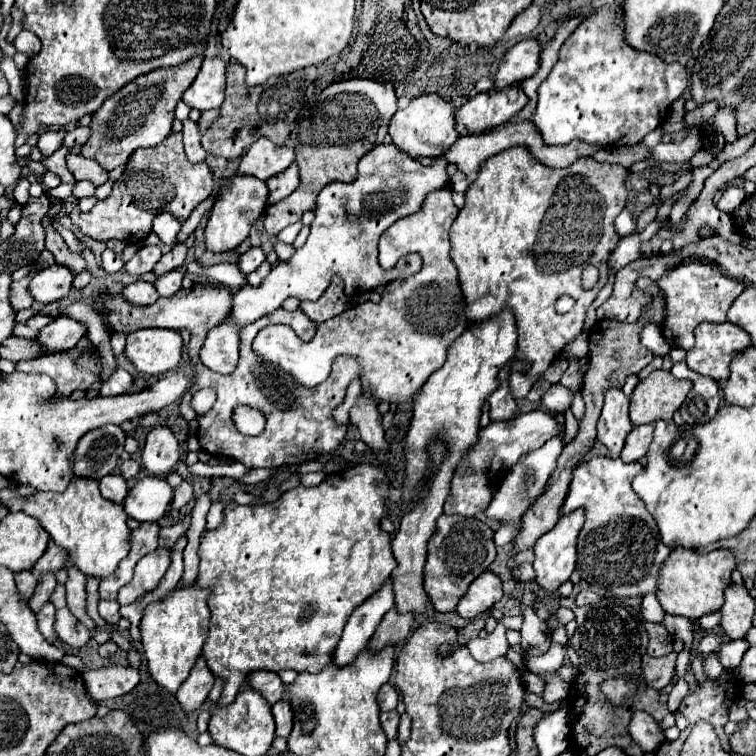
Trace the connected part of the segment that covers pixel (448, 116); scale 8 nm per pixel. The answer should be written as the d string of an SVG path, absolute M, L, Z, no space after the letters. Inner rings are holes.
M437 94L419 96L411 100L407 108L397 110L397 114L391 118L389 136L393 138L393 144L399 150L405 150L411 158L443 156L445 150L449 150L449 146L453 146L453 142L459 138L459 132L455 130L455 108Z

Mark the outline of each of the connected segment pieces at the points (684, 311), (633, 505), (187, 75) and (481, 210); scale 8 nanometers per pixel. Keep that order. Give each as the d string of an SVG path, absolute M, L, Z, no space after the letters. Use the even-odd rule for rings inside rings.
M681 262L671 272L663 274L657 280L657 286L665 294L667 318L663 324L663 338L669 346L677 346L683 350L691 350L695 344L693 330L701 322L727 322L727 310L733 300L745 290L745 284L727 278L719 272L719 268L707 262Z
M607 456L581 462L573 472L569 494L561 506L561 514L585 508L585 526L581 528L577 542L577 562L591 562L591 568L577 568L581 578L589 586L617 598L655 594L661 562L671 552L671 548L661 542L653 516L631 488L631 480L641 470L643 466L639 462L627 464L621 458L613 460Z
M197 56L177 68L171 66L165 70L151 70L149 74L143 74L141 78L129 82L125 90L117 90L117 94L113 94L113 98L107 98L105 106L93 114L91 136L81 146L81 156L97 160L107 172L111 172L125 164L133 150L161 144L171 134L173 110L183 92L191 86L201 64L203 56Z
M515 146L513 150L505 150L505 154L489 158L481 166L477 180L465 192L465 206L451 226L451 260L459 270L461 290L467 300L467 318L469 322L477 322L503 308L511 308L519 330L517 360L533 364L527 372L531 376L543 374L565 344L583 330L587 308L607 284L607 260L619 242L613 220L627 202L623 184L627 174L623 166L601 164L593 158L581 158L569 168L549 170L547 166L537 166L533 154ZM587 262L599 268L599 282L593 290L583 290L581 286L581 272ZM563 294L573 296L577 304L571 312L557 314L555 300Z

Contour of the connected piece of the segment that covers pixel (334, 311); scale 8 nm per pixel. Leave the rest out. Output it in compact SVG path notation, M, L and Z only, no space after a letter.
M339 276L333 278L331 286L325 290L325 294L319 300L301 302L301 310L315 322L315 324L323 324L325 320L341 314L343 310L347 310L351 306L349 298L343 292L343 280Z

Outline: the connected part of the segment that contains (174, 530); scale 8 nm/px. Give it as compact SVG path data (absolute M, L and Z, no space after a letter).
M189 516L179 522L179 524L173 524L173 526L165 526L159 530L159 546L163 548L173 548L173 544L177 542L179 536L187 534L187 528L189 528Z

